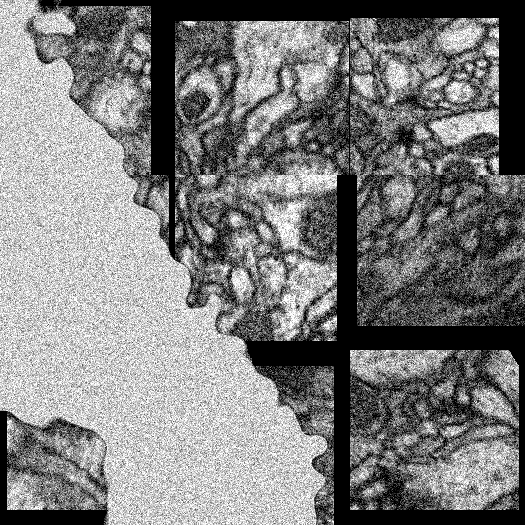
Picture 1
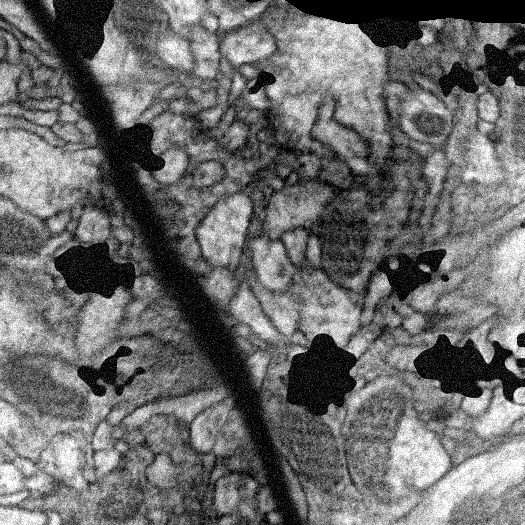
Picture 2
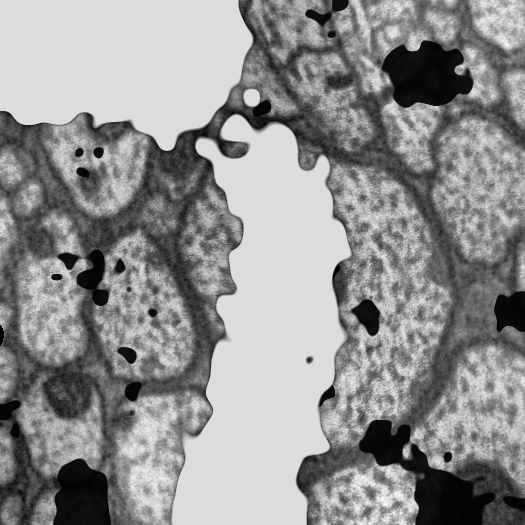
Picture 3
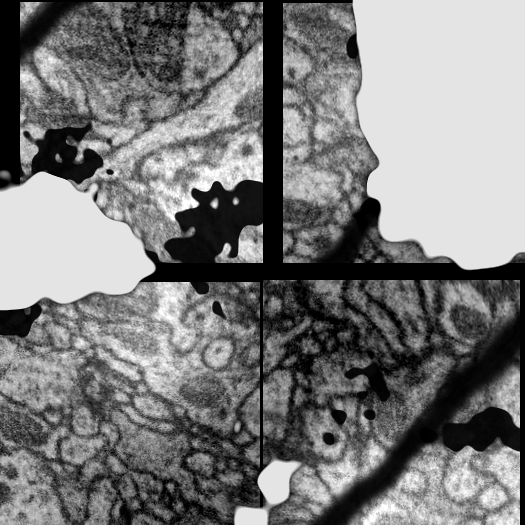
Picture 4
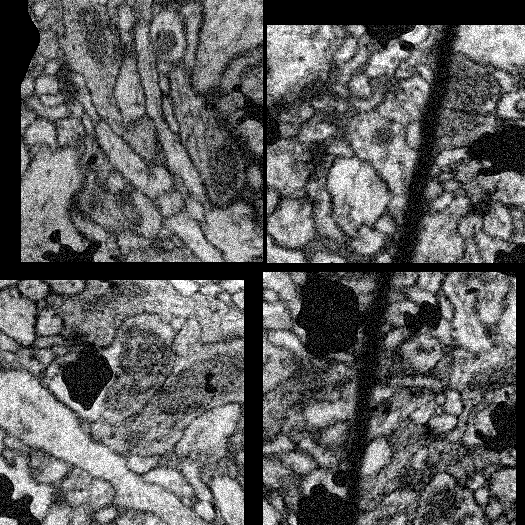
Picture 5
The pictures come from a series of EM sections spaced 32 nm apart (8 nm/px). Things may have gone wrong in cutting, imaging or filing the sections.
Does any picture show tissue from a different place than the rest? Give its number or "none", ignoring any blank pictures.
3

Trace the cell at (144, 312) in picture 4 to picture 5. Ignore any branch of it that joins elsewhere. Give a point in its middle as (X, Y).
(458, 83)

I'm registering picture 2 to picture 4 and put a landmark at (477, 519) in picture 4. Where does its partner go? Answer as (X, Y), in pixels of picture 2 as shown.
(487, 389)

